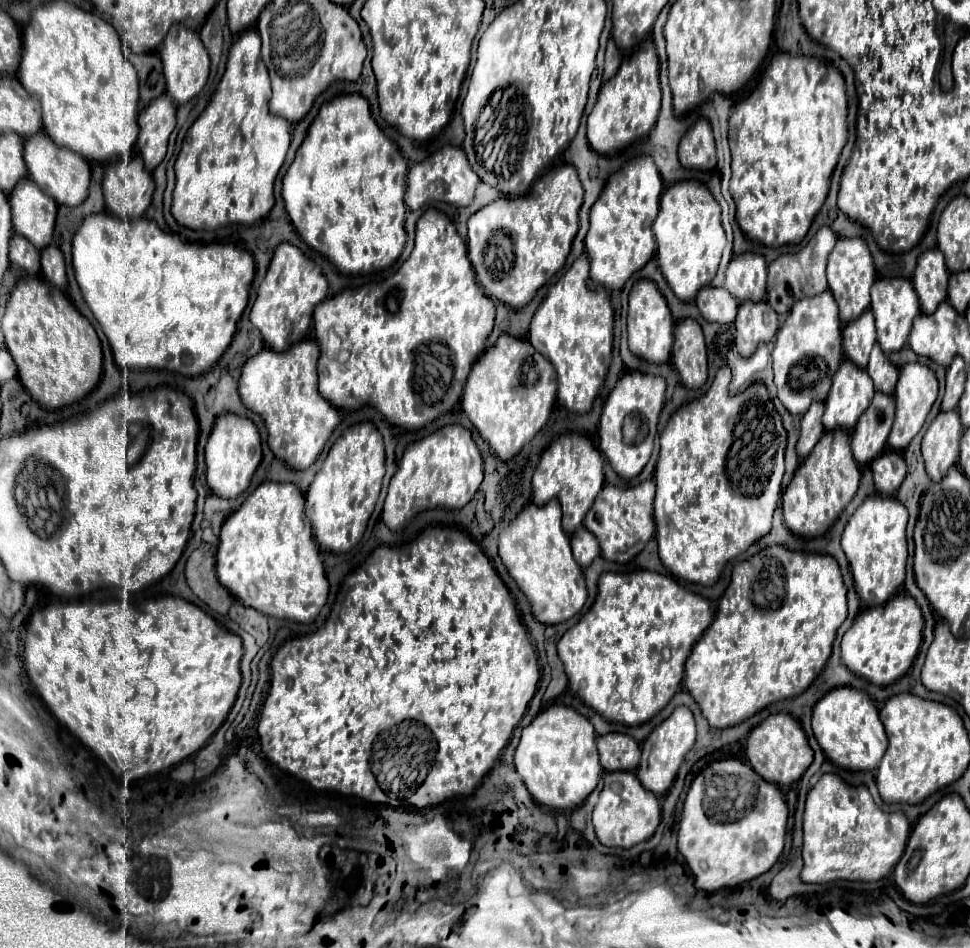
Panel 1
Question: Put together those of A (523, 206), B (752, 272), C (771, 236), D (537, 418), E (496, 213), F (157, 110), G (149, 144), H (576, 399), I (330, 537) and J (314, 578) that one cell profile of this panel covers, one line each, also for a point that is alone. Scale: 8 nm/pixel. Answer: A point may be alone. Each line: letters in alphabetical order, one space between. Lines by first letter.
A E
B
C
D
F G
H
I
J

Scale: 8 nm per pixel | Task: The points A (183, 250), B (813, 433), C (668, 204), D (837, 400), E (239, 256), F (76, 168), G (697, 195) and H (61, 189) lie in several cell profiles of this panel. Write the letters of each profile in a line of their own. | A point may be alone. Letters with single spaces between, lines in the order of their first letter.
A E
B
C G
D
F H

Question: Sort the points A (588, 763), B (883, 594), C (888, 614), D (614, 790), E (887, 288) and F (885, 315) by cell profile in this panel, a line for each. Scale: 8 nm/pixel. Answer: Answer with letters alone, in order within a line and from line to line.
A
B
C
D
E F

